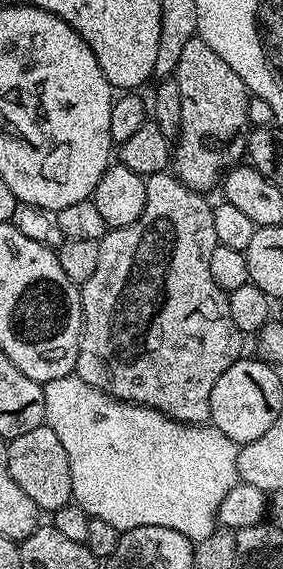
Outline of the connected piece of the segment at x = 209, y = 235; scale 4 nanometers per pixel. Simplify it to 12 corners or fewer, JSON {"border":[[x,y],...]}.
{"border":[[145,178],[80,286],[75,373],[209,422],[242,357],[213,206]]}

